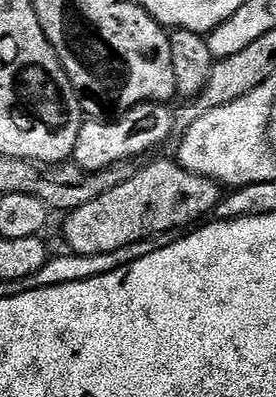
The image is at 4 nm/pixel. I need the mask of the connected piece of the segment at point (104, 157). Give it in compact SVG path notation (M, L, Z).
M148 103L133 107L128 113L122 114L112 125L103 121L84 120L81 135L77 135L77 147L73 154L74 164L84 173L100 173L110 165L120 165L122 161L134 162L135 157L143 157L150 149L158 147L173 134L175 113L167 110L163 103Z

